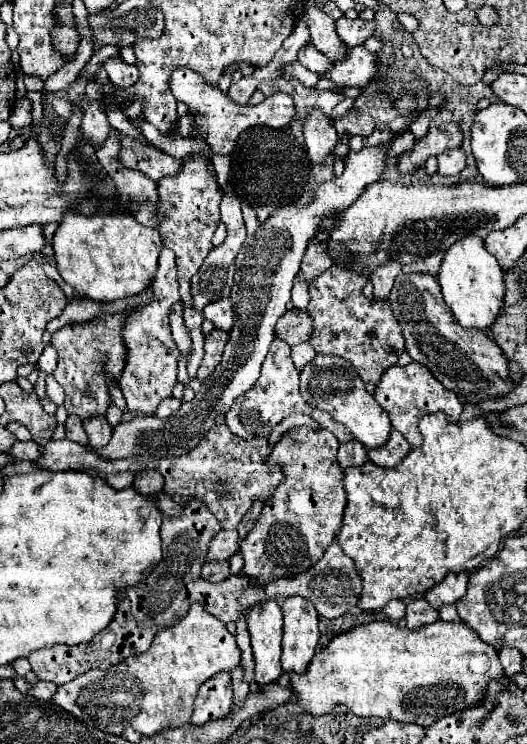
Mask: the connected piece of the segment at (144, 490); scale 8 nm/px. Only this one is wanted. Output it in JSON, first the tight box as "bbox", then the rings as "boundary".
{"bbox":[133,469,163,495],"boundary":[[[145,469],[145,471],[139,471],[135,475],[135,483],[133,487],[141,493],[141,495],[155,495],[163,489],[163,475],[155,469]]]}

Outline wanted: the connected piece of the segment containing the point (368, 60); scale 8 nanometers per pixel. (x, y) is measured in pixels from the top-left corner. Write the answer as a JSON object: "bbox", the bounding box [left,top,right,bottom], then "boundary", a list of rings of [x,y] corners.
{"bbox":[321,47,377,87],"boundary":[[[365,47],[349,49],[345,59],[331,65],[331,69],[321,75],[321,79],[329,79],[339,87],[367,87],[377,75],[375,55],[369,53]]]}

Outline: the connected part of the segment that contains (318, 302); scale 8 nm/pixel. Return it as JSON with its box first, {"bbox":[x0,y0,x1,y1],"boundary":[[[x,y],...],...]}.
{"bbox":[307,267,405,383],"boundary":[[[331,267],[323,271],[309,285],[311,301],[307,305],[307,313],[313,319],[313,335],[311,345],[317,353],[323,355],[339,355],[347,359],[359,373],[365,383],[377,383],[385,369],[397,363],[399,355],[405,351],[403,335],[397,319],[387,301],[371,303],[363,295],[363,285],[367,283],[369,273],[355,273],[345,267]]]}

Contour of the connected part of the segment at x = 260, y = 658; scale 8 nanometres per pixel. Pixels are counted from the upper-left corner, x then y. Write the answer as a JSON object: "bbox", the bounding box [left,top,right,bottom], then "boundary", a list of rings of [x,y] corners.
{"bbox":[247,599,281,685],"boundary":[[[275,599],[251,607],[247,621],[255,657],[255,681],[267,685],[279,679],[281,671],[281,607]]]}

